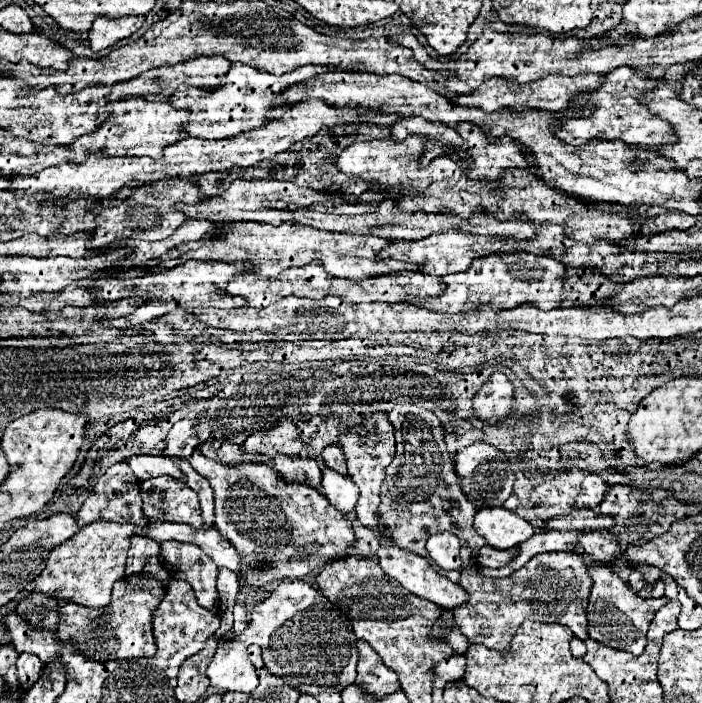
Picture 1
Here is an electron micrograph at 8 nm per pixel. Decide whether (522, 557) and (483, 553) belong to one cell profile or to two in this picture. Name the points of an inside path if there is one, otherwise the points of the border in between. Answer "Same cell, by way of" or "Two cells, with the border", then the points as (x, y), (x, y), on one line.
Two cells, with the border (480, 568), (488, 567), (491, 569), (498, 569), (507, 566), (508, 562), (517, 554), (519, 547)

